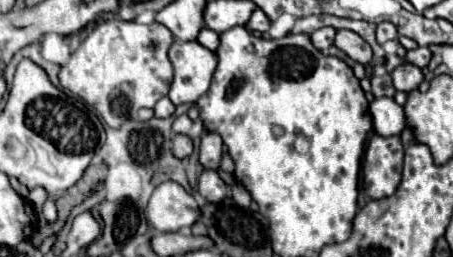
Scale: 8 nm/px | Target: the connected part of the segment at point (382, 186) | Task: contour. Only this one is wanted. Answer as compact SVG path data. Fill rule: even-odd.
M373 136L365 150L363 190L371 200L387 198L395 192L401 180L403 146L399 136Z

